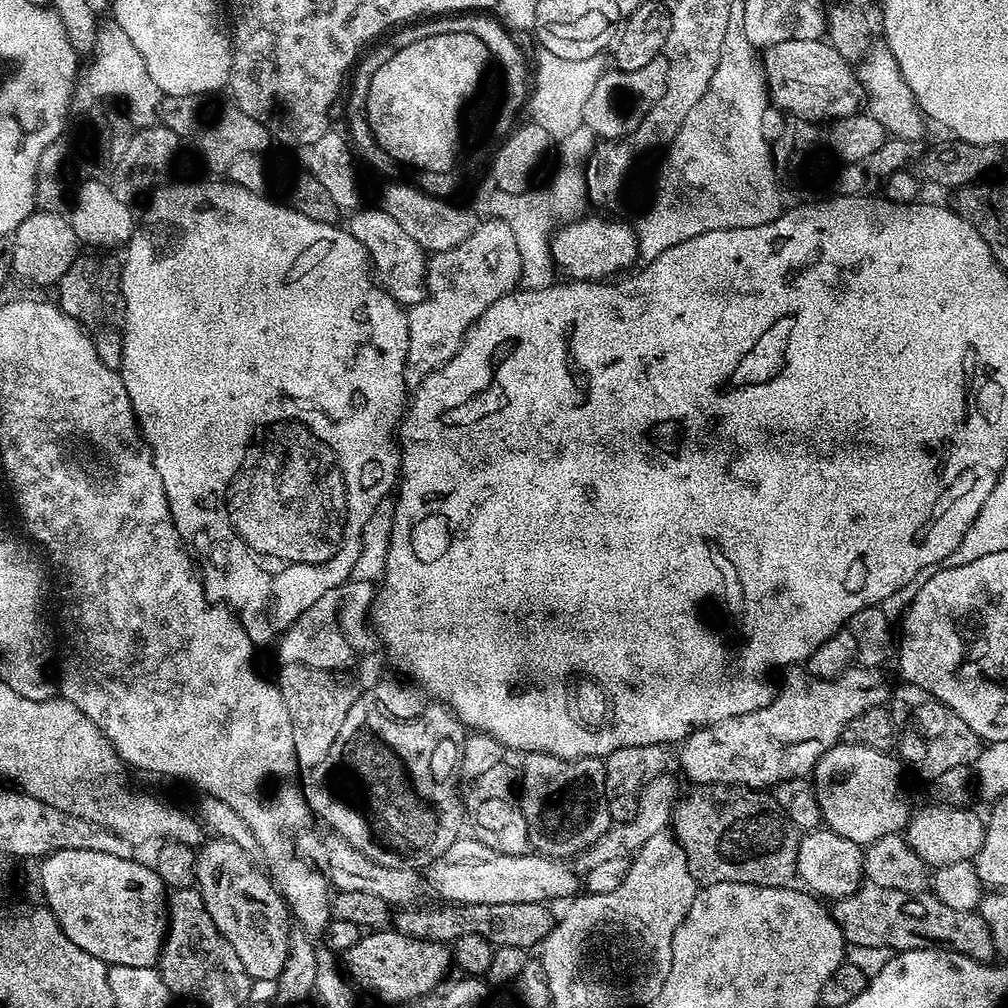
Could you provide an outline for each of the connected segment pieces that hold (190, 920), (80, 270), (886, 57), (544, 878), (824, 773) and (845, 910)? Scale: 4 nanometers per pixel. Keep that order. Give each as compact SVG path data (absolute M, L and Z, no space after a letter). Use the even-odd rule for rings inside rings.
M195 887L178 889L167 897L166 935L160 945L158 971L162 982L173 997L176 997L179 992L196 992L196 980L200 980L200 948L204 948L204 944L208 944L208 940L212 940L212 944L216 944L217 932L216 922L210 918L203 900L200 899L199 891Z
M77 255L70 270L62 274L58 291L58 307L81 324L91 338L94 350L98 350L98 358L102 358L108 368L119 369L124 345L124 299L117 261L115 264L104 256Z
M880 42L871 45L867 54L859 61L856 71L866 101L867 115L875 118L893 139L919 141L926 122L923 113L916 107L913 92L902 78L901 68L887 44Z
M461 838L455 840L433 864L429 864L426 869L426 884L433 888L440 900L451 902L453 905L474 904L474 903L538 903L544 904L550 900L564 900L577 895L578 876L567 863L551 856L542 856L539 854L525 854L523 856L511 856L502 854L490 846L483 844L481 840L475 838Z
M835 744L829 752L822 754L810 773L823 827L861 846L872 844L884 835L903 833L914 811L914 805L908 801L903 771L905 769L895 755L870 750L868 746Z
M864 882L856 893L835 901L830 911L834 922L842 930L845 941L858 948L892 948L888 950L898 953L922 950L927 942L929 945L961 952L985 962L997 955L990 926L982 919L979 911L953 910L928 890L907 893Z

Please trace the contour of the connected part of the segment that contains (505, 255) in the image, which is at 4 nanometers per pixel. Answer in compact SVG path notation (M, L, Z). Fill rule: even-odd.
M484 218L476 225L476 229L470 234L470 238L466 238L466 242L458 242L458 246L454 246L450 250L442 250L441 252L431 253L426 260L426 298L420 304L413 304L407 309L408 318L408 357L406 358L406 366L404 367L405 385L415 386L421 384L430 373L436 368L440 368L454 356L459 350L460 345L464 342L464 334L468 331L469 326L484 313L487 308L494 306L494 302L498 302L498 298L502 298L508 292L517 291L520 283L520 255L518 254L518 246L514 242L514 233L510 231L510 226L506 226L506 222L501 220Z

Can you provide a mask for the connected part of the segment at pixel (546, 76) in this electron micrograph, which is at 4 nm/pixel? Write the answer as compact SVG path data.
M543 50L537 53L536 64L534 60L534 83L530 88L530 120L542 126L551 138L559 138L583 125L586 98L590 98L590 90L594 90L598 78L606 71L606 60L603 55L571 60L558 58L558 54Z

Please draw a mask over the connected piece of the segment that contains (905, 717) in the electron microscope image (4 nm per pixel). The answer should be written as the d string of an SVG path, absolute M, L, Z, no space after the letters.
M907 682L891 693L890 711L896 727L896 748L901 761L913 768L924 782L931 782L953 766L975 765L982 747L982 741L950 706L946 706L934 694Z

